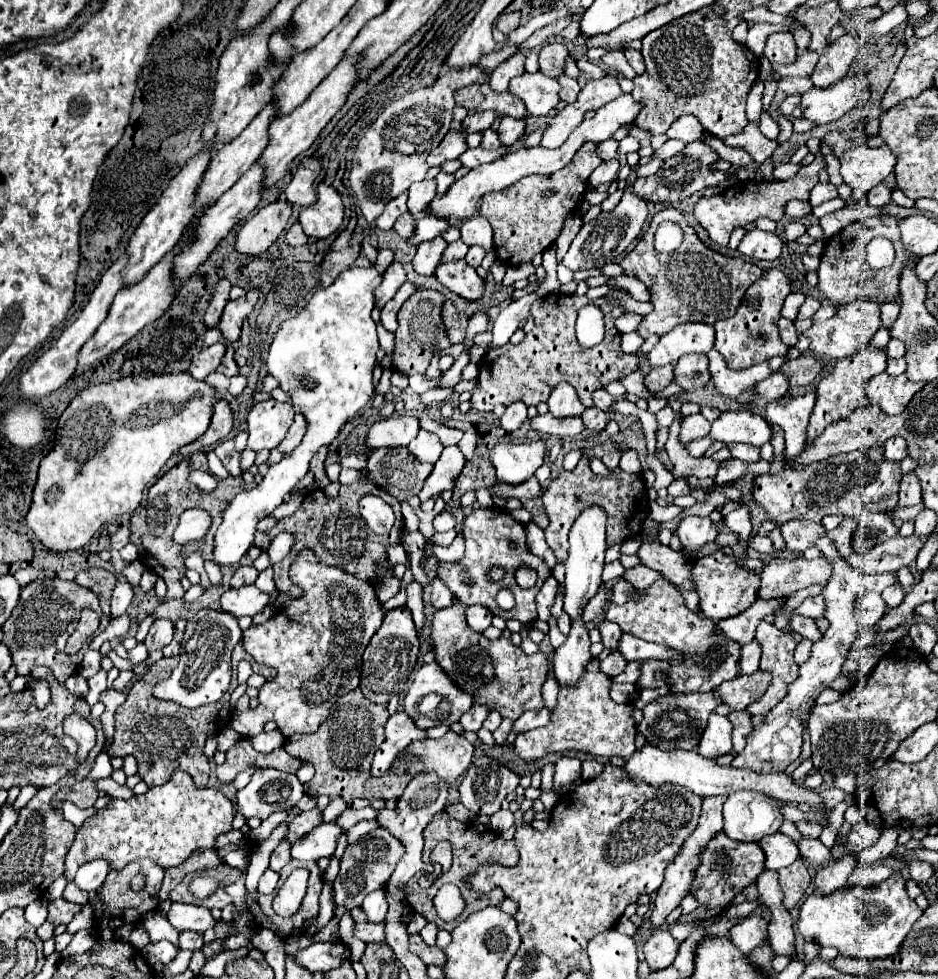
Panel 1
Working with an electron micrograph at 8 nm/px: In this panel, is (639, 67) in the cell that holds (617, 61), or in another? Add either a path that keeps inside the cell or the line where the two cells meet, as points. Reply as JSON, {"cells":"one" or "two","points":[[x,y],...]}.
{"cells":"two","points":[[624,51],[625,56],[627,57],[627,62],[631,64],[633,70],[635,70],[637,75]]}

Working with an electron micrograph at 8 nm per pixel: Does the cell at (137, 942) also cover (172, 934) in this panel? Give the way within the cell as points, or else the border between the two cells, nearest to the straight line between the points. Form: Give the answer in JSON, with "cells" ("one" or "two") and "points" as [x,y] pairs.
{"cells":"two","points":[[137,925],[141,926],[141,928],[143,928],[143,930],[145,930],[145,932],[149,934],[151,942]]}

